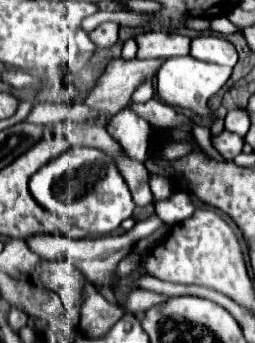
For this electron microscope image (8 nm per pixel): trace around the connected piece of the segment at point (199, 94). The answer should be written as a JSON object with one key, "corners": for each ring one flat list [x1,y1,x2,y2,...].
{"corners":[[186,55,186,57,172,57,160,67,160,71,156,75,156,85,158,85,156,89,158,89,160,99,166,105,190,109,190,111,200,115,200,111,204,111,208,99,214,93,218,93,224,87,224,83,230,79,230,73,232,73,232,67,222,67,222,65,196,61,190,55]]}

